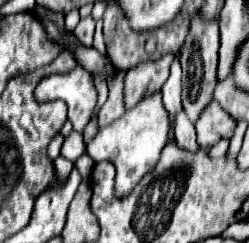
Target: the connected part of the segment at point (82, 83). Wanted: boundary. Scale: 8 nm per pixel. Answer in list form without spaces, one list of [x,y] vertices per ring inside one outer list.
[[[78,64],[66,74],[50,74],[42,78],[34,90],[34,98],[38,102],[64,100],[68,106],[68,120],[74,124],[76,132],[82,132],[96,108],[98,90],[92,74]]]

